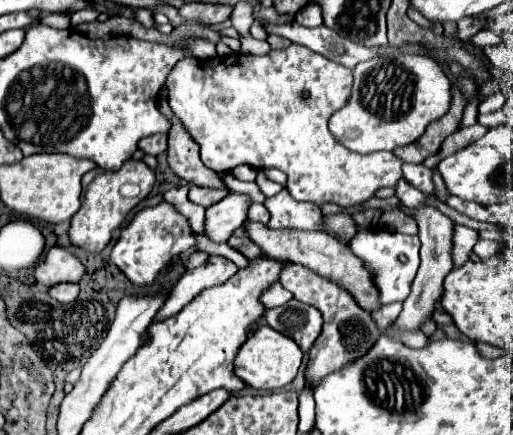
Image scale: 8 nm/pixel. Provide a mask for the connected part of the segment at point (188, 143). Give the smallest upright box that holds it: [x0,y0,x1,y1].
[158,100,228,190]

